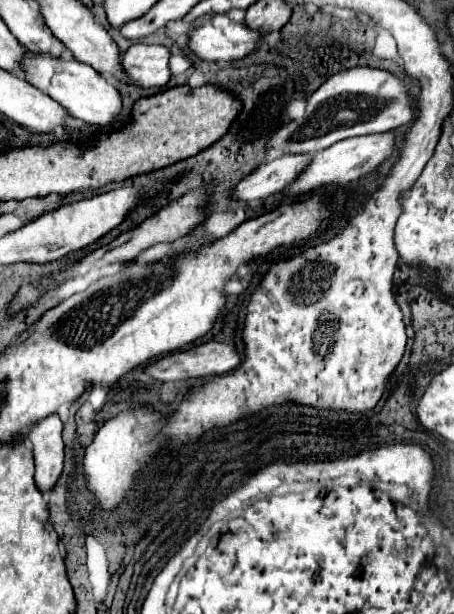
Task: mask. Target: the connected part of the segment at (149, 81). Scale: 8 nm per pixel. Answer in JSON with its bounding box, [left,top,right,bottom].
[122,45,170,89]

